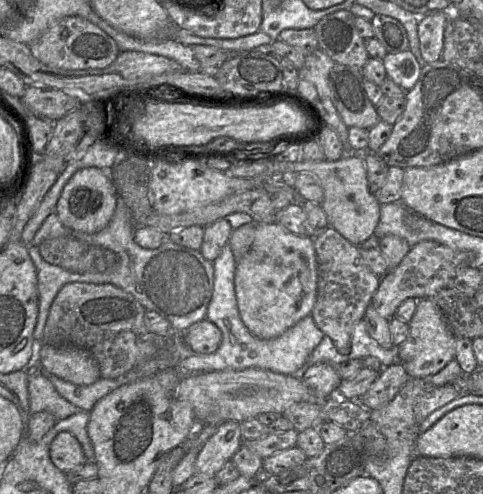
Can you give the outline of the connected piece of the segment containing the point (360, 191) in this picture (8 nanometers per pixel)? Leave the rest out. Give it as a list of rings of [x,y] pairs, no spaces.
[[[347,153],[338,160],[322,160],[321,162],[314,161],[296,161],[296,162],[284,162],[283,165],[275,163],[274,168],[278,170],[274,173],[285,172],[305,172],[312,174],[320,183],[323,188],[324,196],[321,206],[327,216],[330,227],[338,231],[345,239],[350,243],[359,246],[374,235],[376,227],[380,220],[380,207],[381,204],[377,200],[374,194],[372,194],[368,187],[367,171],[364,162],[363,155],[356,153]]]

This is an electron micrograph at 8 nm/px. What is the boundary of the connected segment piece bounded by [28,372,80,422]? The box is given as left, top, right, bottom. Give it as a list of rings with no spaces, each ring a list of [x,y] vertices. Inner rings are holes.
[[[40,372],[31,374],[29,377],[28,394],[31,414],[46,411],[53,414],[58,422],[80,411],[75,405],[64,399],[51,381]]]

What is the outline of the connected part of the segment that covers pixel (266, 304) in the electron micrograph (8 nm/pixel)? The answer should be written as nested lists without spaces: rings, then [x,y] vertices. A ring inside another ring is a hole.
[[[256,223],[250,250],[237,262],[234,285],[241,320],[257,338],[280,336],[311,315],[317,296],[314,238],[291,233],[278,223]]]

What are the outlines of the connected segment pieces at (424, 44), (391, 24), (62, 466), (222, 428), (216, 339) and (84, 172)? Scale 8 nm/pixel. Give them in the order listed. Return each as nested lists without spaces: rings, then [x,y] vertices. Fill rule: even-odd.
[[[438,11],[419,16],[417,34],[422,59],[428,64],[440,60],[444,29],[449,19],[448,11]]]
[[[376,14],[371,20],[375,37],[383,44],[388,53],[398,53],[409,48],[407,33],[396,19]]]
[[[67,431],[55,436],[50,445],[49,454],[53,464],[63,472],[86,463],[81,444],[73,434]]]
[[[221,423],[201,447],[195,462],[195,474],[215,477],[224,464],[232,459],[242,443],[240,423]]]
[[[205,318],[185,332],[185,342],[191,351],[190,354],[211,354],[219,348],[222,332],[214,323]]]
[[[96,167],[78,170],[64,186],[55,213],[67,228],[84,233],[97,233],[111,221],[117,204],[117,191],[108,171]]]

